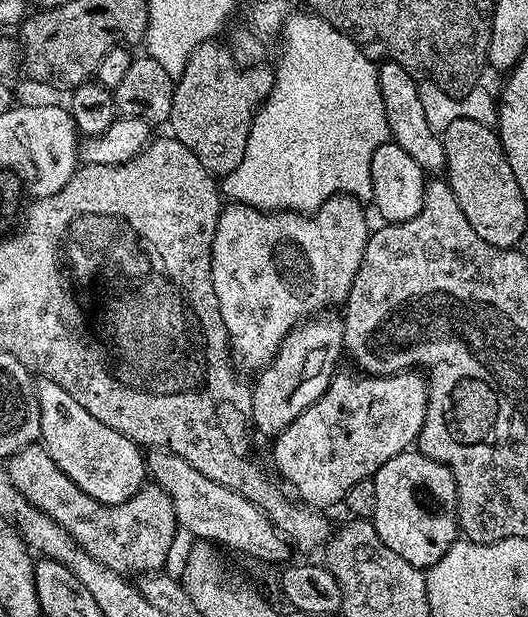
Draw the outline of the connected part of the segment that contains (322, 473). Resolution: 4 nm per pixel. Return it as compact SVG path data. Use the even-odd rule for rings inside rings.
M406 370L395 372L392 376L356 375L338 371L323 396L303 410L303 414L292 420L272 441L276 475L281 475L302 496L298 497L306 505L318 510L328 509L328 504L340 505L355 482L370 479L383 462L406 451L425 424L429 390L426 377L420 371Z

